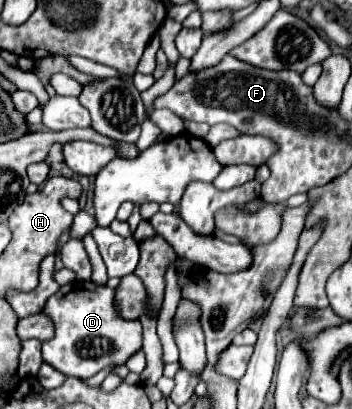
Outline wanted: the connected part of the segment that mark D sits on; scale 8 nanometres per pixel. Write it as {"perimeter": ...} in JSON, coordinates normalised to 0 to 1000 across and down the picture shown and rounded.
{"perimeter":[[[213,685],[213,689],[173,699],[151,724],[134,729],[134,738],[122,748],[122,768],[151,787],[151,802],[156,802],[156,826],[116,841],[116,870],[134,890],[145,890],[156,905],[168,905],[185,919],[213,919],[213,924],[247,929],[321,885],[355,890],[361,870],[372,870],[372,861],[389,861],[401,851],[401,787],[395,782],[349,782],[327,768],[321,743],[315,743],[321,714],[327,709],[310,699]]]}

